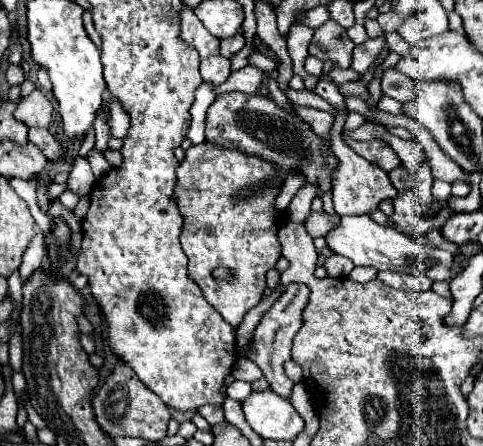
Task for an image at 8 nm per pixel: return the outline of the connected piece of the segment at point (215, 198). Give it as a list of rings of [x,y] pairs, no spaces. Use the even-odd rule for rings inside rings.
[[[202,143],[196,147],[190,147],[186,151],[184,161],[176,169],[176,189],[174,189],[174,199],[180,209],[180,215],[184,219],[182,235],[180,235],[180,245],[182,251],[188,257],[188,275],[192,275],[196,285],[202,289],[204,299],[222,315],[226,323],[232,327],[238,327],[244,319],[244,315],[256,307],[262,299],[262,293],[266,289],[266,273],[276,265],[280,259],[280,243],[276,237],[278,227],[284,221],[284,213],[278,213],[274,209],[274,199],[280,193],[278,187],[270,187],[260,191],[258,195],[248,197],[246,201],[232,201],[232,195],[238,189],[258,185],[266,179],[270,179],[274,173],[274,167],[254,155],[248,153],[238,153],[236,149],[224,149],[212,143]],[[216,267],[226,267],[230,269],[232,277],[230,279],[214,279],[212,271]]]

